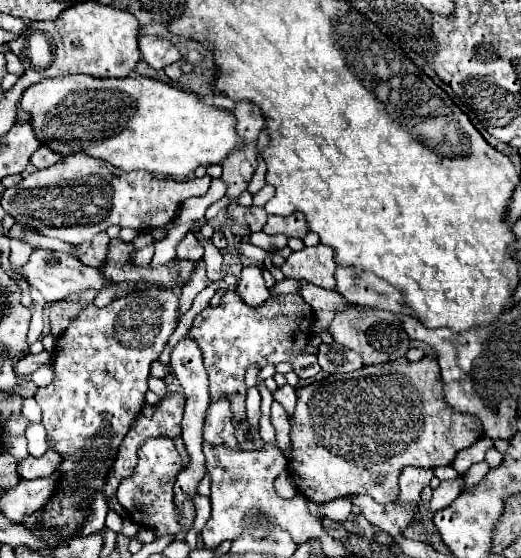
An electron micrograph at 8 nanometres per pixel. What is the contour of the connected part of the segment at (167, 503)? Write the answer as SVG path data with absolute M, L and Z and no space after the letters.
M150 437L144 441L144 445L138 449L138 465L132 477L124 479L116 493L118 503L124 509L128 509L132 521L136 521L142 527L156 529L158 535L174 535L174 537L180 535L180 525L176 521L176 509L174 509L174 493L172 493L180 465L182 459L174 447L174 439Z

